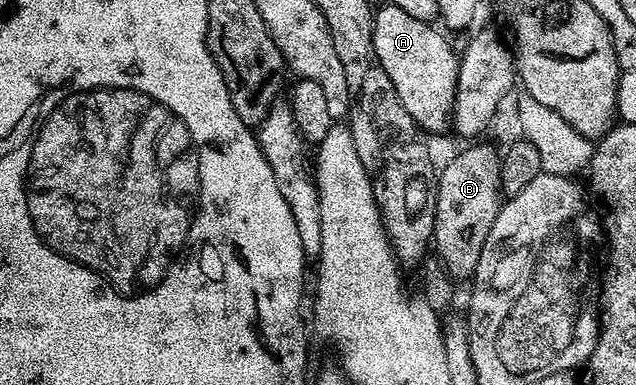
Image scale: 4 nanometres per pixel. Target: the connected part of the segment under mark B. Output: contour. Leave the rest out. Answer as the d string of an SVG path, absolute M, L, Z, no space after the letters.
M471 142L447 165L437 172L435 186L435 235L433 252L446 268L452 281L470 281L477 270L483 243L489 238L489 230L501 207L499 187L500 149L491 144Z

